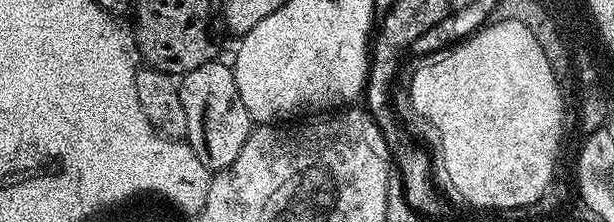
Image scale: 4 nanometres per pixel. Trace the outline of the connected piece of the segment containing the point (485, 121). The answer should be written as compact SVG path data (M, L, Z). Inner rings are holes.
M499 19L483 26L457 45L451 46L445 53L422 61L410 79L410 103L422 119L427 119L438 134L438 143L442 146L442 167L446 170L446 179L458 190L458 195L467 204L506 205L508 202L526 203L534 193L545 186L550 176L552 149L558 143L558 90L552 86L547 61L542 59L544 53L538 50L536 37L528 33L520 21Z

